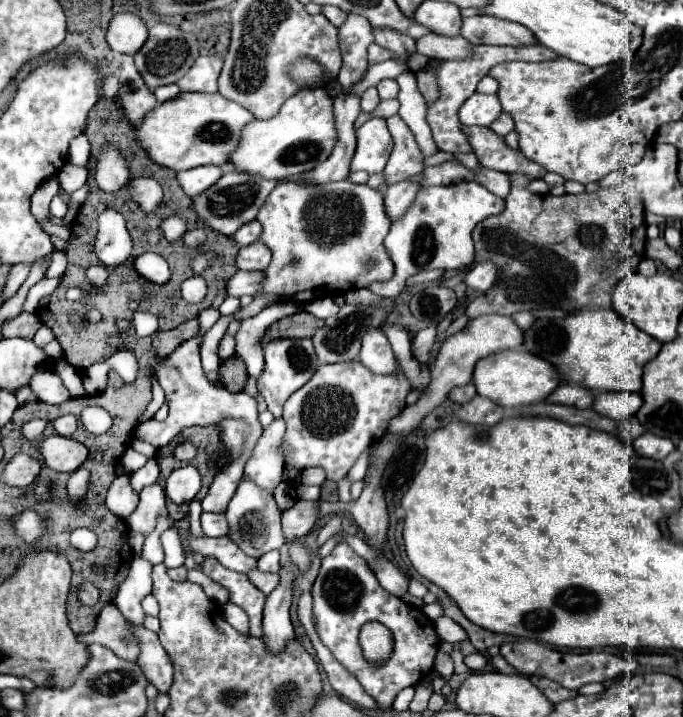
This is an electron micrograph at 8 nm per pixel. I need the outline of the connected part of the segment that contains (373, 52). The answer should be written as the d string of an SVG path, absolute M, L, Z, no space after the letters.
M372 43L370 50L368 50L368 64L378 64L384 62L384 60L388 60L388 58L390 58L388 50L384 50L382 46Z

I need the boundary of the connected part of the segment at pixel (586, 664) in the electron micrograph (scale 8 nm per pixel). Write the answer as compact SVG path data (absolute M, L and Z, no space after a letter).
M520 640L520 642L510 642L510 644L502 644L500 646L500 654L506 658L506 662L530 676L530 674L538 674L538 676L546 676L558 684L562 684L564 688L572 688L578 690L584 684L590 682L606 682L606 680L616 680L622 674L630 674L636 672L638 662L636 660L628 660L620 654L608 654L608 652L558 652L558 650L550 650L548 646L534 642L534 640Z

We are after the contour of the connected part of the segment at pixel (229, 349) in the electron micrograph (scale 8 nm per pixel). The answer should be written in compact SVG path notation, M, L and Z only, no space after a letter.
M233 335L225 336L218 347L218 356L220 358L220 363L223 363L224 360L227 360L235 352L235 339Z

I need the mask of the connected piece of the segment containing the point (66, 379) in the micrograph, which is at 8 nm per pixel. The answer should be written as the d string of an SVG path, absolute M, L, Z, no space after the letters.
M64 368L62 372L62 382L64 386L70 390L72 396L84 396L84 388L80 382L80 374L76 368Z

